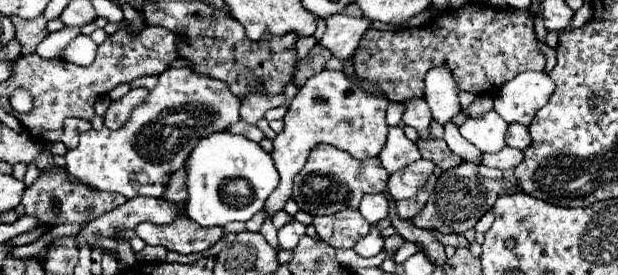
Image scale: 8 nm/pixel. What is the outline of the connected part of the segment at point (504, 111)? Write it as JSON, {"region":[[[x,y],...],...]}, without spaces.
{"region":[[[521,72],[505,82],[493,96],[495,112],[505,122],[519,122],[529,126],[539,108],[543,108],[553,94],[555,84],[547,72]]]}

